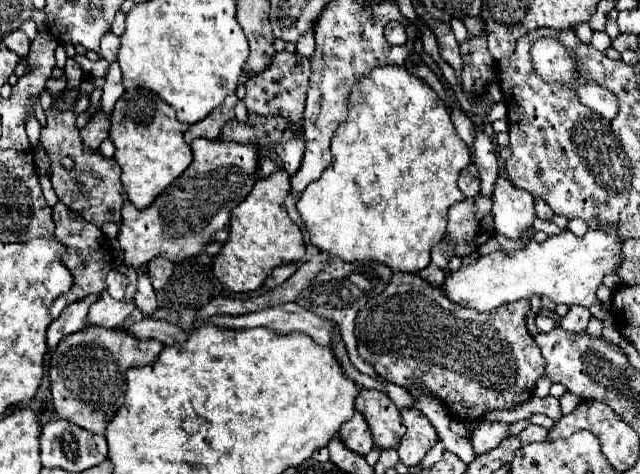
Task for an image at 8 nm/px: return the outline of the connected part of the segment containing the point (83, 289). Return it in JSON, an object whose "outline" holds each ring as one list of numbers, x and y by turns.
{"outline":[[78,249,78,251,68,251,68,255,64,255,64,263,74,275,74,287,70,293,60,295,52,303,50,307,52,317,58,317,62,309,68,307,70,303,106,289,104,279,106,273,110,271,112,255,108,249]]}

